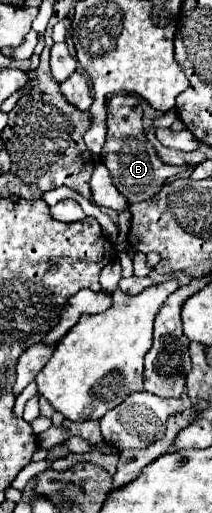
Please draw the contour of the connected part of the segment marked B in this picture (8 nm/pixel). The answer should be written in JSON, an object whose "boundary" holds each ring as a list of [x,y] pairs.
{"boundary":[[[114,95],[108,101],[108,135],[102,147],[102,163],[110,169],[114,185],[130,203],[152,199],[152,195],[156,195],[170,177],[186,169],[186,167],[172,167],[160,161],[154,145],[144,135],[142,107],[138,99],[132,95]]]}

